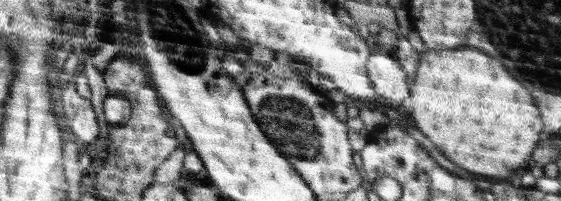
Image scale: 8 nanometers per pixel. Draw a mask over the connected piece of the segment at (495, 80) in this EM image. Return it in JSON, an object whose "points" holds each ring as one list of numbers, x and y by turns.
{"points":[[458,48,422,53,415,76,410,96,415,127,454,164,476,174,508,176,530,158,532,150,540,142,538,134,542,132,542,122,532,96,498,60,484,52,476,48]]}

